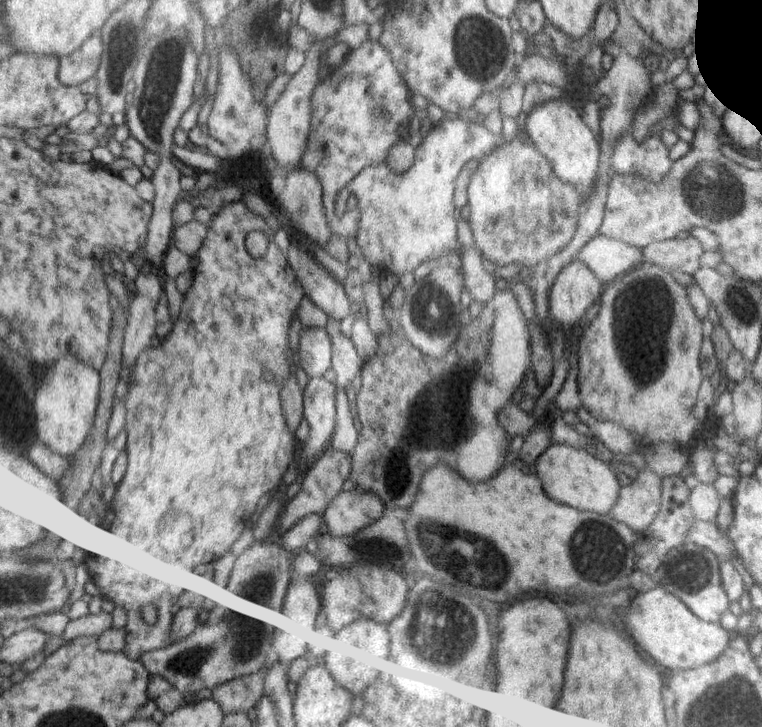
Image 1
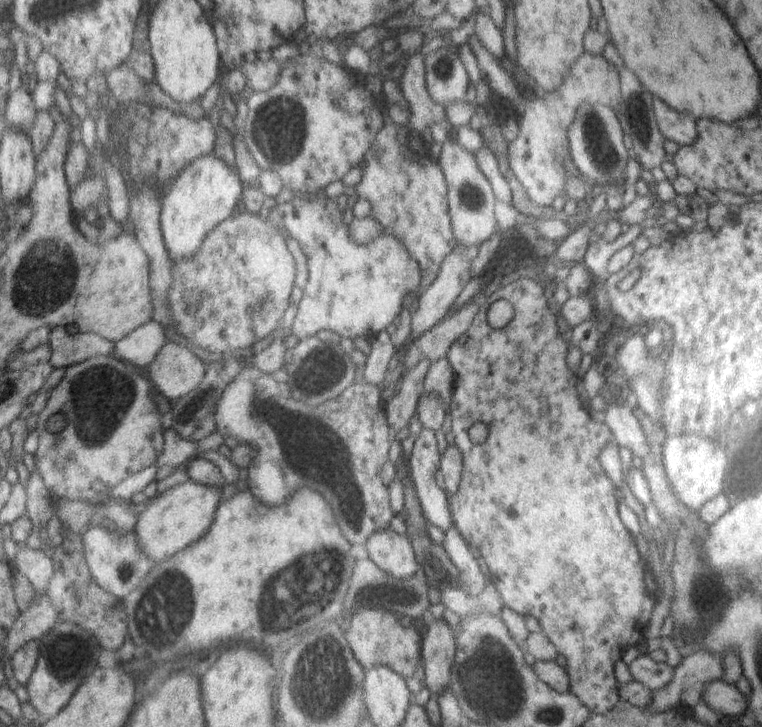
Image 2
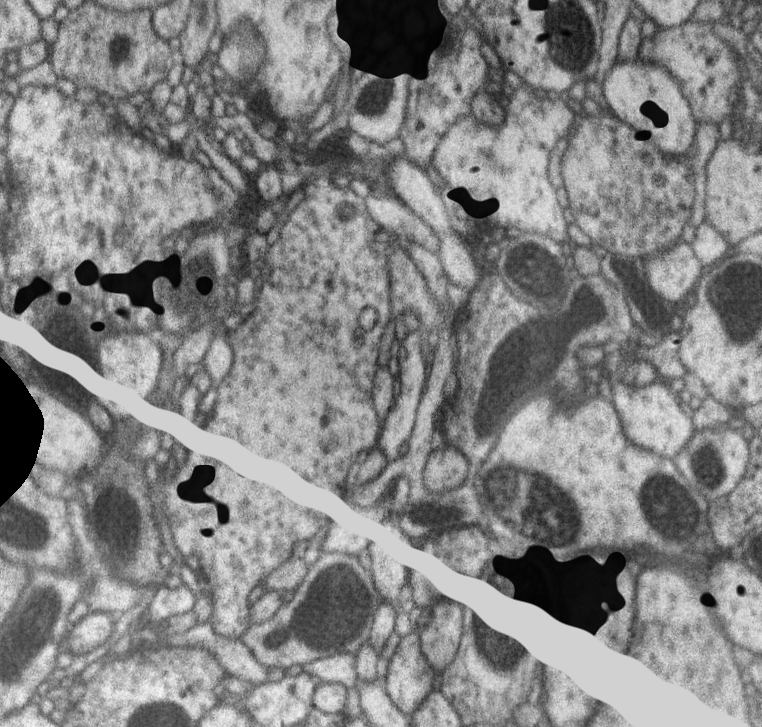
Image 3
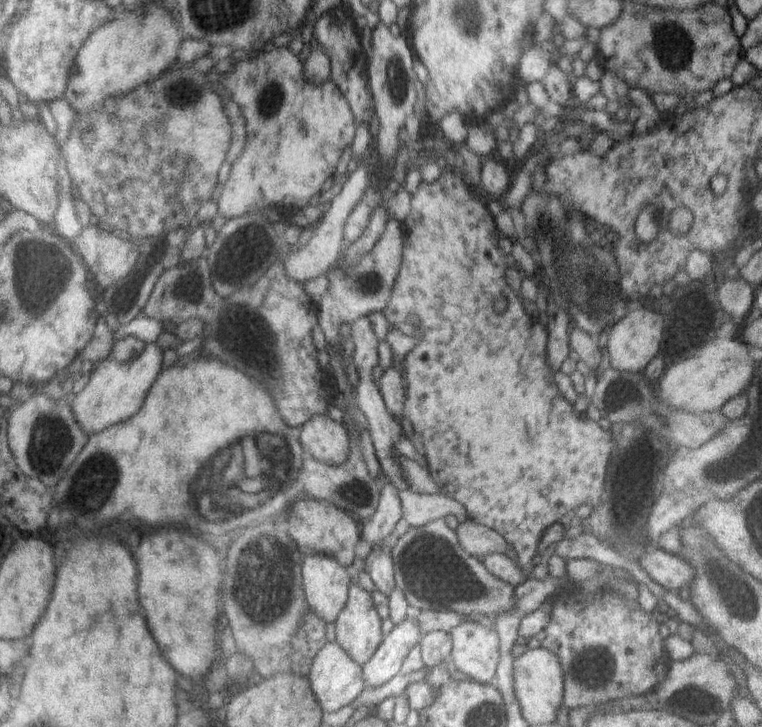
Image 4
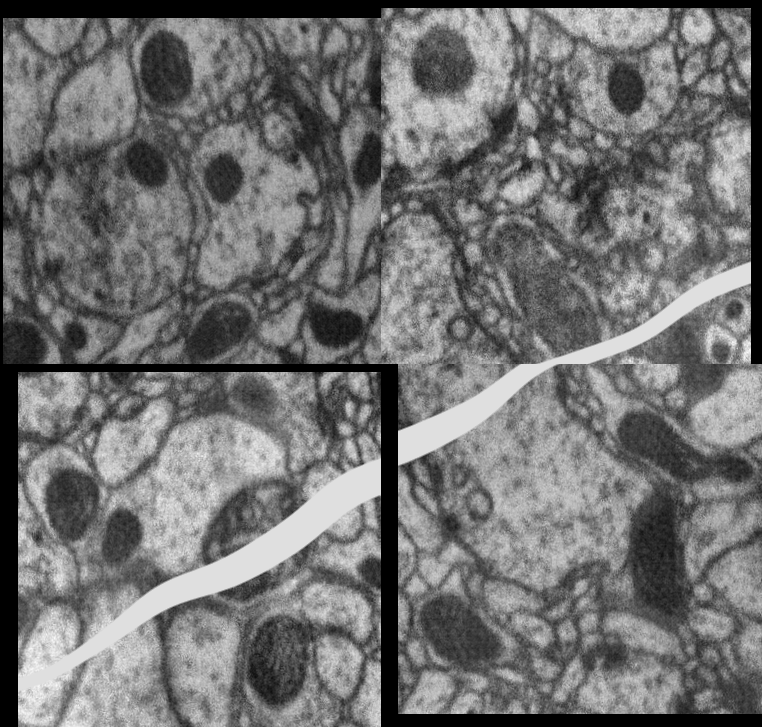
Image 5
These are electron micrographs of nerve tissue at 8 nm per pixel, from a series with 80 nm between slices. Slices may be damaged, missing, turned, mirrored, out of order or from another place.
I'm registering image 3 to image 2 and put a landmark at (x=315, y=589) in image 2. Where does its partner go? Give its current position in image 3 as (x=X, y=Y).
(x=521, y=510)

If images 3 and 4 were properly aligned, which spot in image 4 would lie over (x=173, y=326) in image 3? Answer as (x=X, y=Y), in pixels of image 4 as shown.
(x=597, y=317)

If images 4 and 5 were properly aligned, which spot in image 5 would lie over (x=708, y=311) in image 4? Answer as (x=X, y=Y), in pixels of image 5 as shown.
(x=701, y=362)

